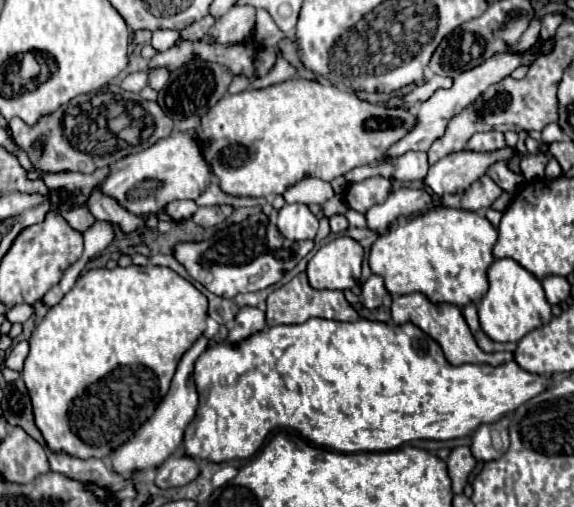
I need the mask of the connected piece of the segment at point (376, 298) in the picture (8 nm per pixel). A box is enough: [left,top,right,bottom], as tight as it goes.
[360,276,386,308]

